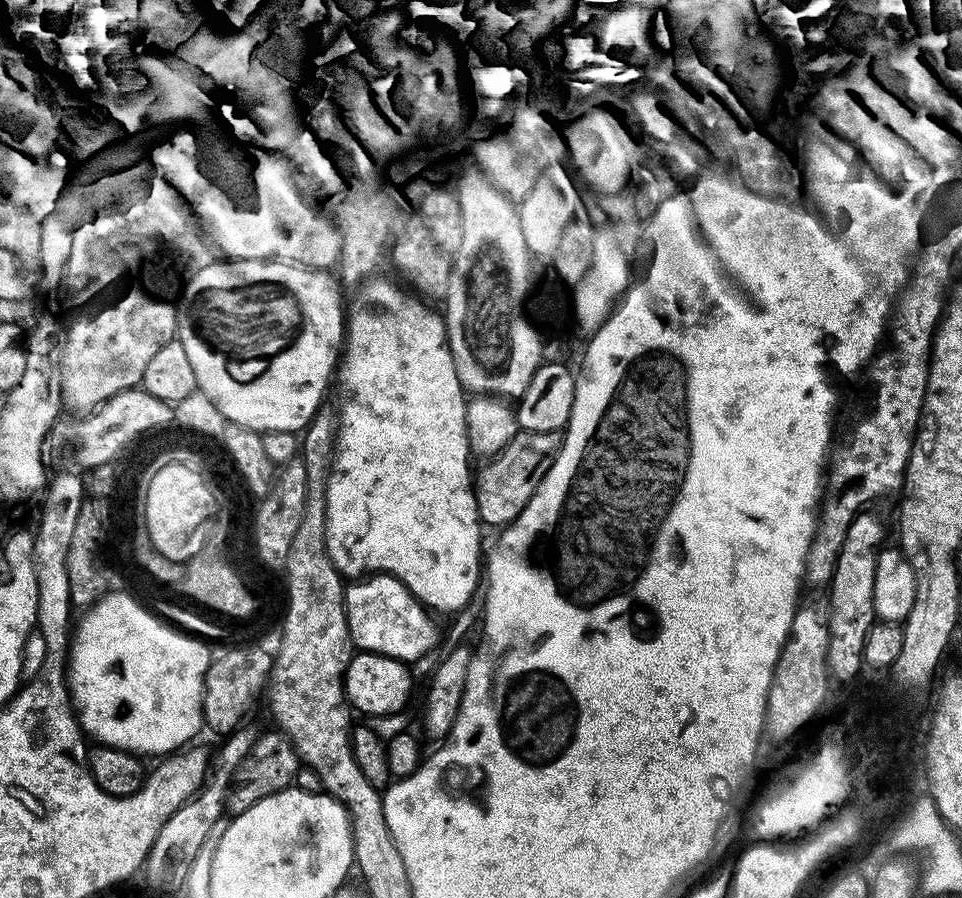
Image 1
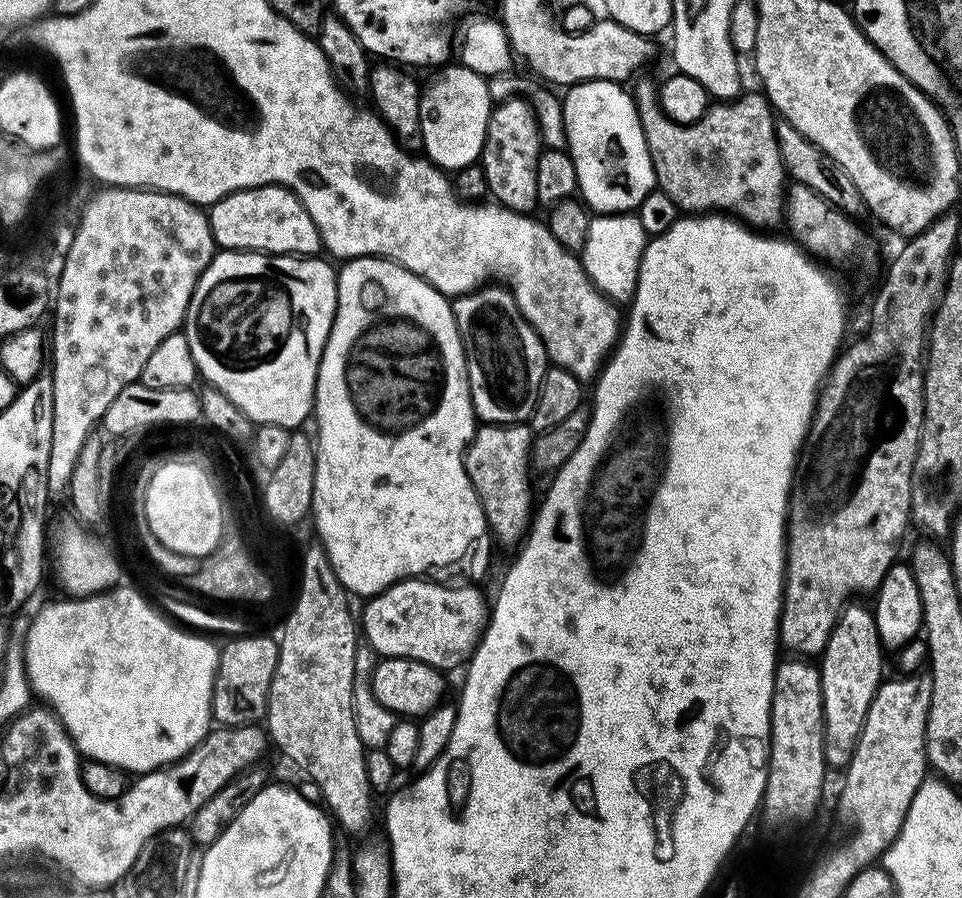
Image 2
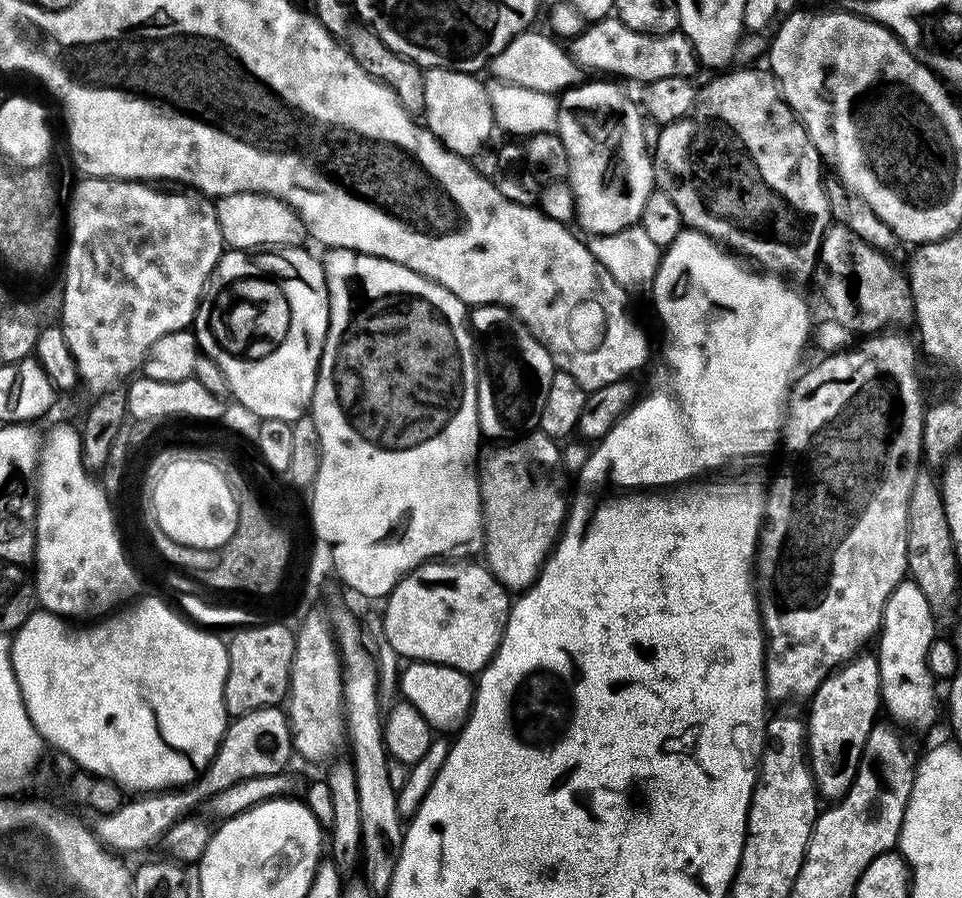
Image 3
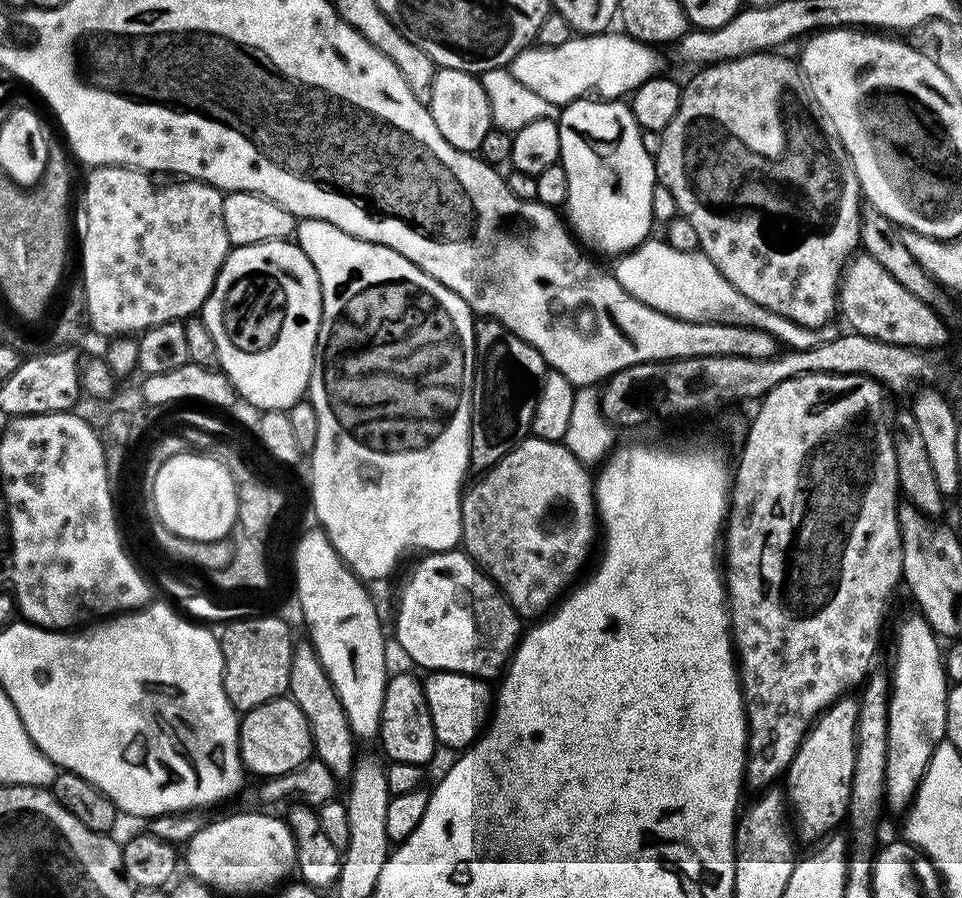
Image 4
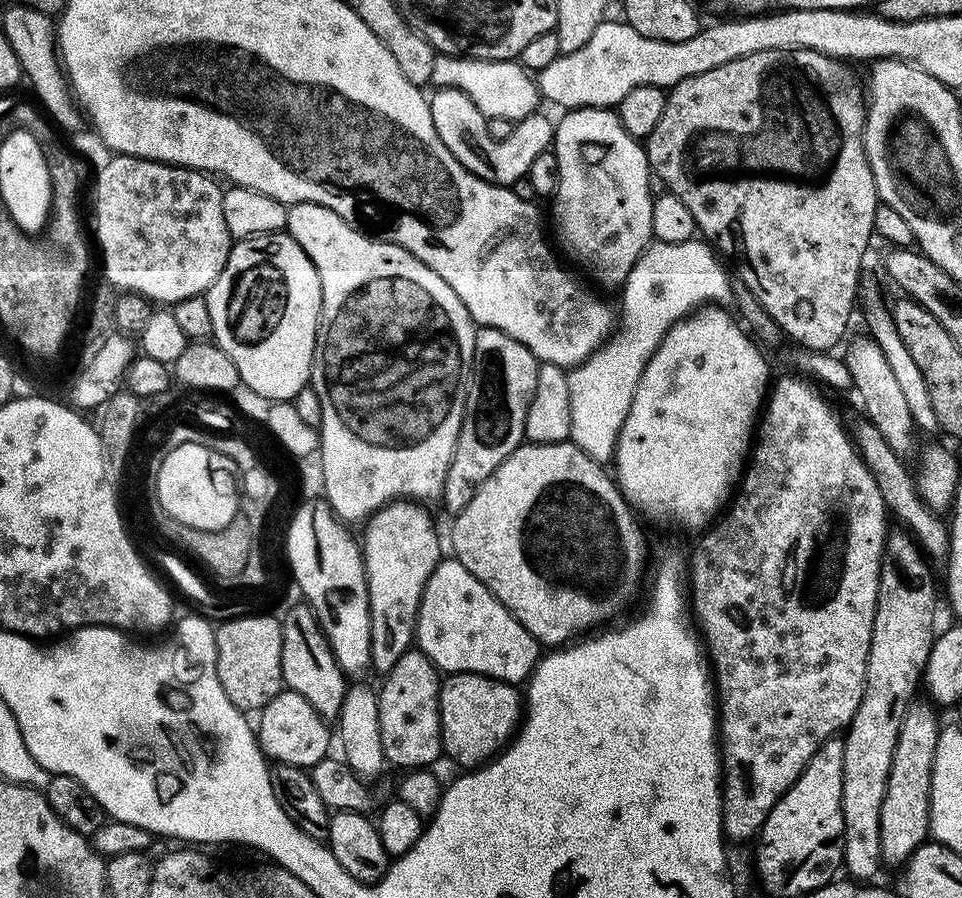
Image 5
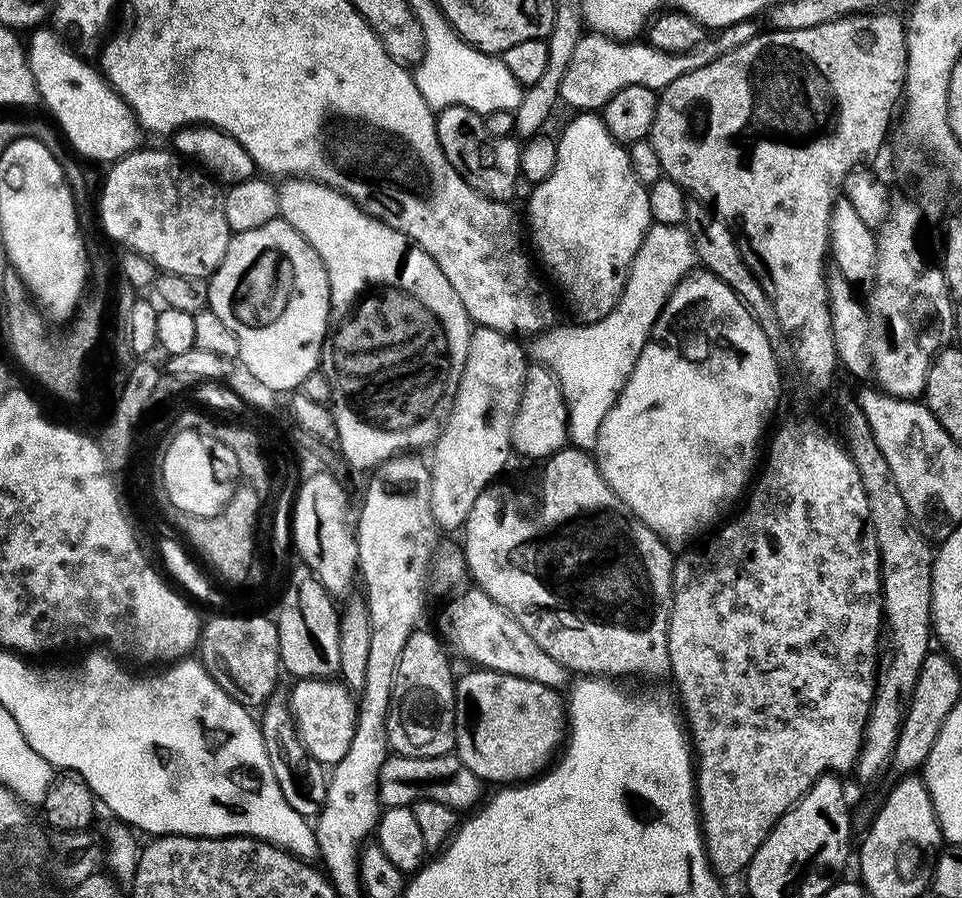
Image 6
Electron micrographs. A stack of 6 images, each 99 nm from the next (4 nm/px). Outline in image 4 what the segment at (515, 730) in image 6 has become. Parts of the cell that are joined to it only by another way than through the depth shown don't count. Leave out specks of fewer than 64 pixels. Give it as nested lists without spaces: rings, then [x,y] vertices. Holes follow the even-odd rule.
[[[429,671],[422,680],[424,686],[424,698],[426,706],[430,710],[430,722],[434,726],[437,745],[455,750],[463,750],[476,742],[476,737],[481,735],[482,729],[490,719],[490,709],[494,704],[493,689],[488,689],[483,679],[479,676],[467,676],[457,672],[433,672]]]

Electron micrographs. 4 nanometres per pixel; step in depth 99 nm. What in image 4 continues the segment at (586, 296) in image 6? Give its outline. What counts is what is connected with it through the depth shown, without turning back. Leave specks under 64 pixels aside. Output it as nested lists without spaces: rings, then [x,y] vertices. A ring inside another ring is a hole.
[[[585,98],[563,105],[558,112],[560,126],[559,163],[570,181],[566,220],[575,239],[593,253],[605,252],[619,258],[649,239],[652,228],[652,195],[658,192],[653,153],[644,145],[645,133],[638,126],[631,107],[620,98]]]

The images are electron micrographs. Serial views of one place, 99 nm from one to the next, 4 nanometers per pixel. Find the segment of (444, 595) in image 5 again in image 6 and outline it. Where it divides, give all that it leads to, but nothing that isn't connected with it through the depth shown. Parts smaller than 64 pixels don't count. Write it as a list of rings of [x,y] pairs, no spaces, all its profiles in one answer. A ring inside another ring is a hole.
[[[473,590],[458,597],[448,608],[448,622],[452,626],[453,644],[466,659],[473,660],[473,665],[502,674],[514,674],[518,678],[530,678],[551,688],[561,687],[566,669],[554,662],[554,658],[550,658],[550,654],[546,654],[546,650],[542,650],[542,646],[538,646],[522,626],[518,626],[514,617],[485,592]]]

